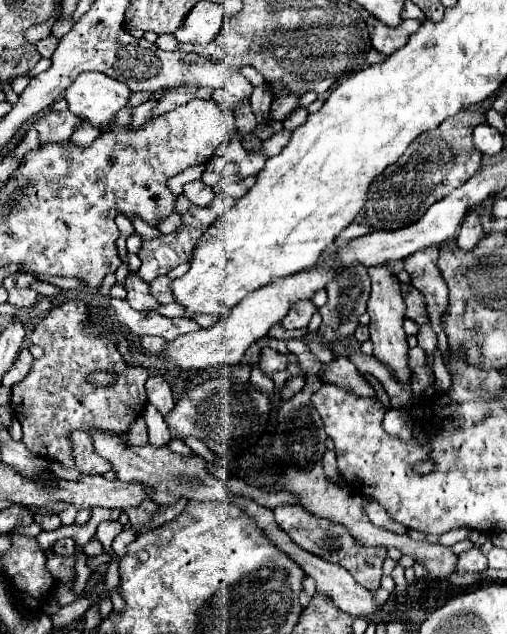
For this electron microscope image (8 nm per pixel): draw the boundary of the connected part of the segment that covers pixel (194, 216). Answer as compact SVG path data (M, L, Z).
M217 195L213 199L213 203L209 207L191 207L185 215L183 215L183 225L173 233L173 235L161 235L153 241L143 241L143 249L139 251L139 259L141 259L141 267L139 267L139 277L145 283L151 283L153 279L157 279L159 275L167 275L171 269L175 269L181 263L187 263L193 257L195 245L201 239L201 235L207 231L207 227L223 215L223 207L225 207L225 199L223 195Z

